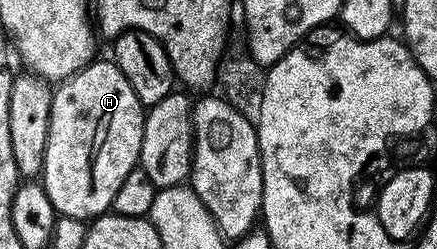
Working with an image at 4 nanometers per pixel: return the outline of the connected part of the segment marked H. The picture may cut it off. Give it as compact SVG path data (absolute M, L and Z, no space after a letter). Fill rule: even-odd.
M110 59L91 61L80 72L61 82L53 90L53 94L52 115L48 123L48 147L44 147L40 184L46 190L55 214L89 222L95 217L101 217L113 206L116 191L120 191L120 183L128 179L131 171L139 168L146 109L136 91L132 91L132 83L128 83L120 67Z

